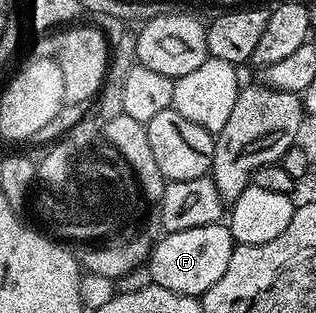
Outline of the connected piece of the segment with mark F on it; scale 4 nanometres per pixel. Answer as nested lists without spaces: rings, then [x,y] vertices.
[[[223,222],[160,235],[146,261],[147,268],[151,271],[151,282],[177,294],[202,297],[209,286],[213,286],[213,282],[219,281],[221,274],[225,274],[235,246],[230,227]]]

